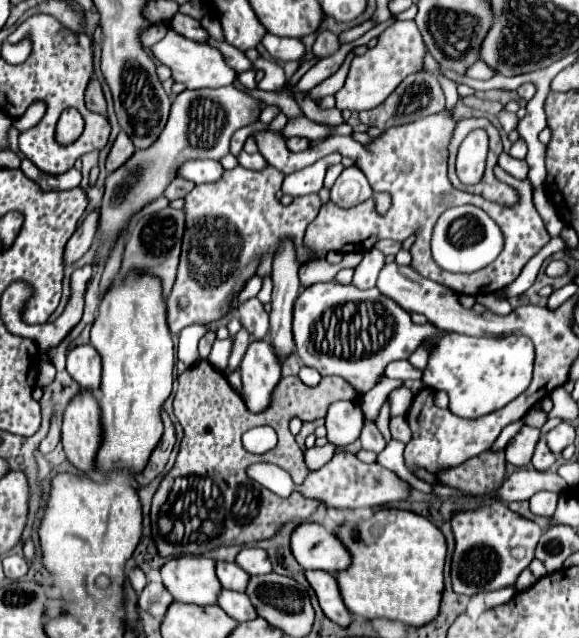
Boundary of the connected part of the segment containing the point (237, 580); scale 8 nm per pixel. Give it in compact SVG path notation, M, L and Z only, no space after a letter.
M219 561L217 563L217 577L219 577L223 589L231 589L231 591L245 591L247 589L249 573L243 573L243 569L239 569L239 565L235 565L235 563Z

